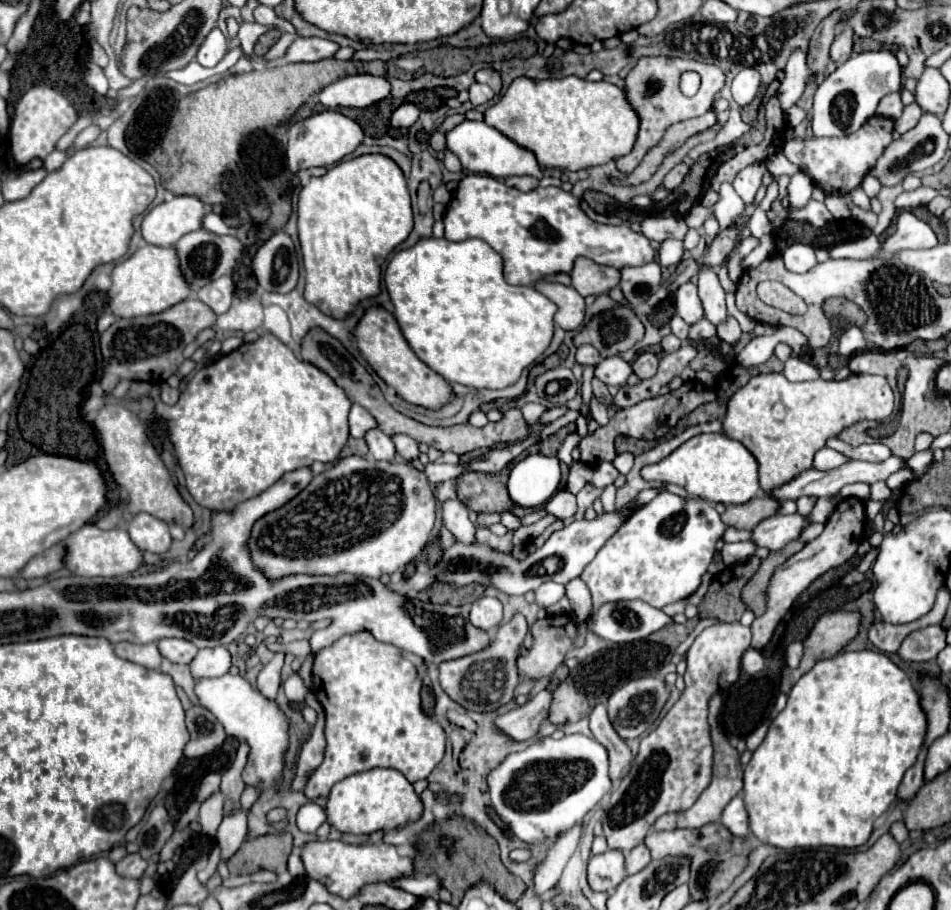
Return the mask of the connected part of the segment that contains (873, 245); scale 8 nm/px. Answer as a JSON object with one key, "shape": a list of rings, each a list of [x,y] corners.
{"shape":[[[871,233],[866,238],[855,242],[834,245],[829,254],[832,258],[867,259],[874,258],[881,250],[881,242],[876,235]]]}

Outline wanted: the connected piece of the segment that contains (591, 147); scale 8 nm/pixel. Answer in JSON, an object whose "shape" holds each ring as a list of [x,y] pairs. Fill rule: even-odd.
{"shape":[[[567,76],[561,80],[531,80],[517,78],[505,92],[505,96],[485,112],[485,122],[495,130],[503,132],[523,148],[535,152],[537,162],[545,168],[561,168],[561,170],[581,170],[599,164],[607,164],[609,160],[617,160],[627,156],[637,140],[641,118],[633,110],[625,88],[619,88],[611,82],[589,82],[577,76]]]}

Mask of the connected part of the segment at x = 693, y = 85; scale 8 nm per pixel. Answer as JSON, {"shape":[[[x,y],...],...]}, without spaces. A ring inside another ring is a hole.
{"shape":[[[689,70],[689,72],[683,72],[683,74],[681,74],[681,78],[679,78],[679,88],[681,88],[681,92],[683,92],[685,96],[697,94],[699,86],[701,86],[701,76],[699,76],[697,72]]]}

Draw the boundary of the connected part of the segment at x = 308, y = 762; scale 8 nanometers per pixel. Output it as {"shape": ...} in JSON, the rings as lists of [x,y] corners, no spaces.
{"shape":[[[309,694],[305,702],[311,708],[317,710],[317,724],[313,726],[311,736],[309,736],[309,740],[305,742],[305,746],[301,750],[296,777],[293,780],[293,784],[291,784],[293,791],[303,790],[309,774],[321,764],[323,748],[325,748],[325,738],[323,738],[323,708],[319,706],[319,702],[315,702],[315,696],[313,694]]]}

